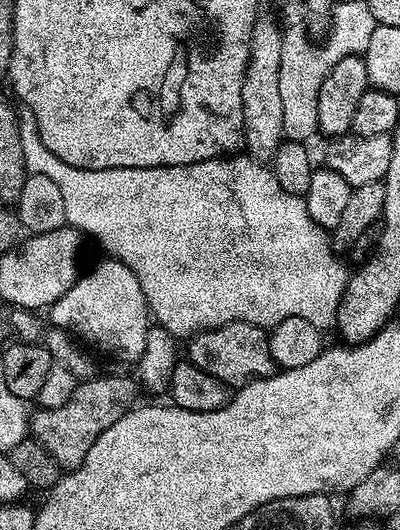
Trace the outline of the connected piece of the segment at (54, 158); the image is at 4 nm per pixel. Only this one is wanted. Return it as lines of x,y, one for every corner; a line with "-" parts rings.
21,107
18,113
19,137
22,138
23,157
29,173
42,174
42,178
52,179
62,194
62,203
66,206
68,224
78,229
89,241
97,240
108,251
105,253
111,259
120,260
133,271
134,277
138,278
138,283
142,286
142,293
145,294
151,319
159,327
165,328
171,336
191,338
197,332
207,332
209,328
220,328
223,324
233,324
234,322
256,324
259,328
271,330
286,318
295,316
306,318
306,322
310,322
321,330
331,329
335,325
338,308
348,286
350,268
347,268
336,257
336,252
332,249
333,241
330,236
330,241
328,241
328,236
324,233
327,231
321,225
316,224
314,218
310,218
307,199
304,196
286,194
286,190
282,190
282,186
278,186
278,178
274,178
271,167
255,161
247,154
228,154
223,158
205,158
202,162
183,164
182,166
86,170
78,166
70,166
66,162
62,162
62,158
58,158
58,154
50,154
50,150
46,150
46,142
42,142
40,131
36,125
34,110

